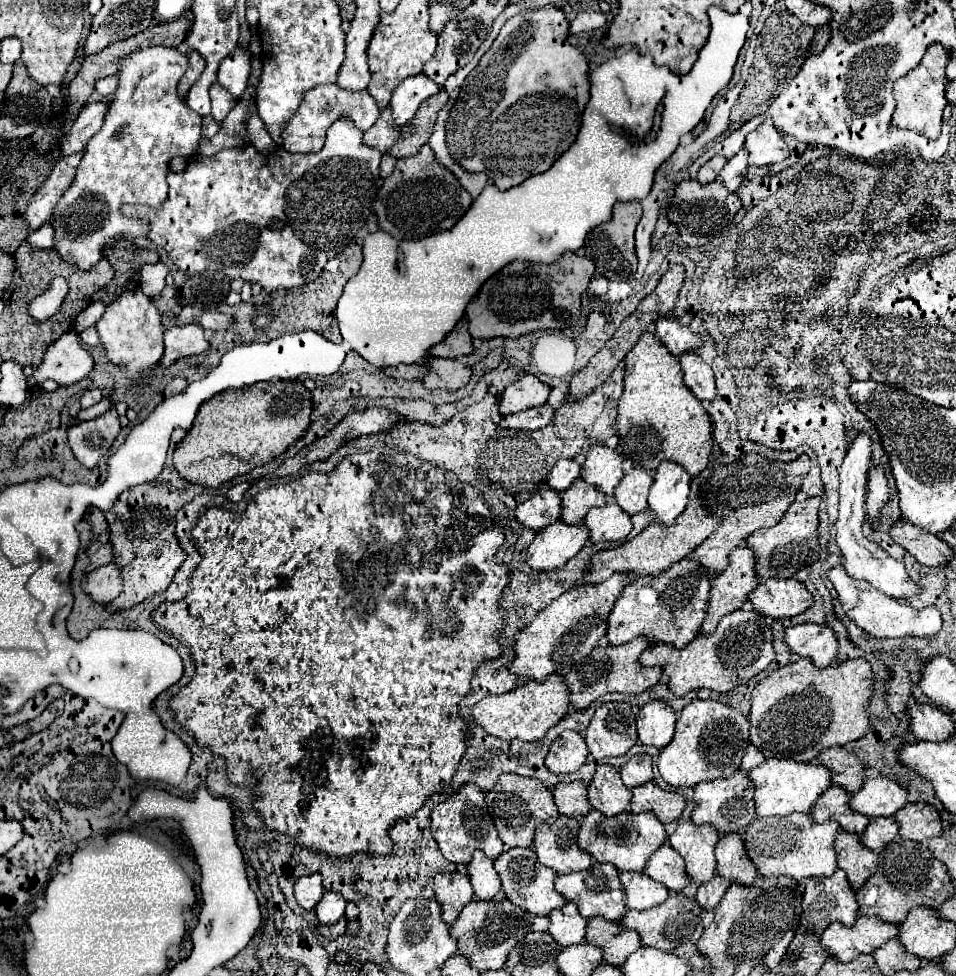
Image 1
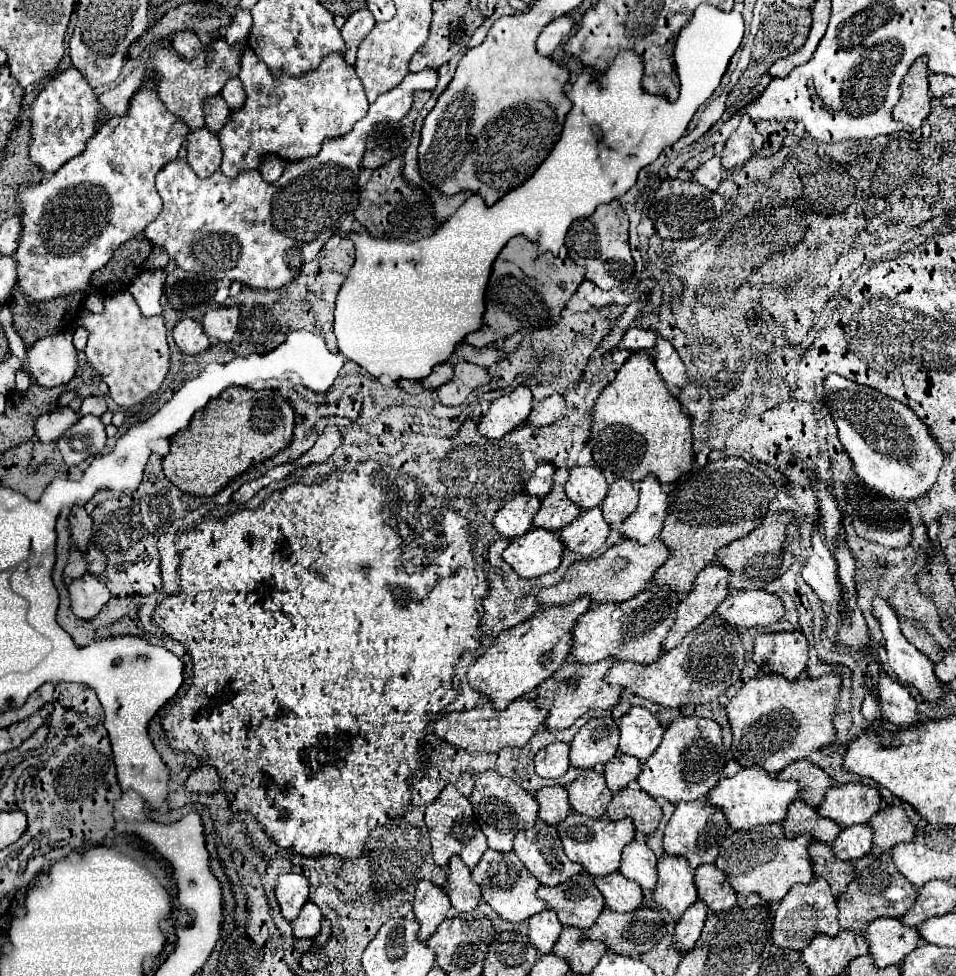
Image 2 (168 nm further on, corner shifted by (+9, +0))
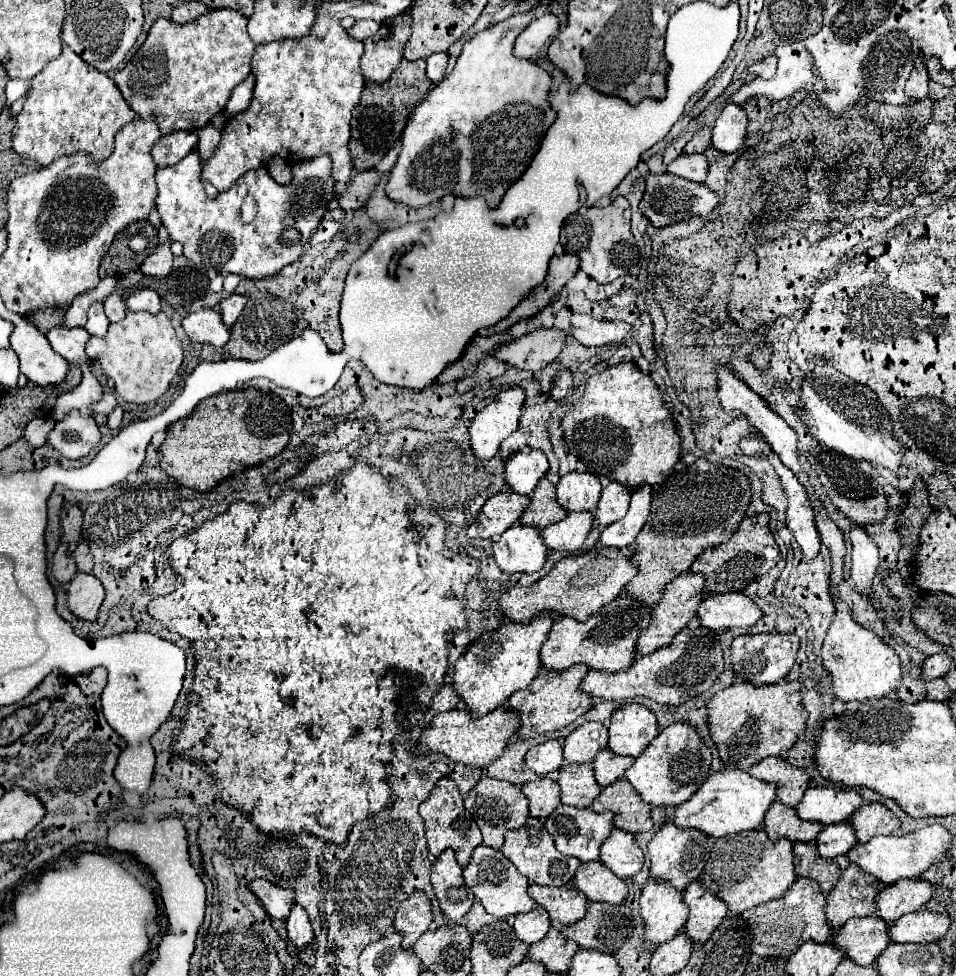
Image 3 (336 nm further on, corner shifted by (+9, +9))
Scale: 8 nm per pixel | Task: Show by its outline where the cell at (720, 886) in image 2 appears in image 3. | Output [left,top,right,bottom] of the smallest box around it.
[684,880,728,942]

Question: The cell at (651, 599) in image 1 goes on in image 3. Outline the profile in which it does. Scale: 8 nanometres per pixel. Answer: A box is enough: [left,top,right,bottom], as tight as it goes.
[540,594,652,672]

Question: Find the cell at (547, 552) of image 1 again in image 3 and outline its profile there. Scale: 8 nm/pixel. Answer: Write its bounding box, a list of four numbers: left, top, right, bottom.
[492,524,548,572]

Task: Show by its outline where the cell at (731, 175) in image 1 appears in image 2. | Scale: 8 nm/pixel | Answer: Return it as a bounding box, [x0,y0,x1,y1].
[692,155,722,191]

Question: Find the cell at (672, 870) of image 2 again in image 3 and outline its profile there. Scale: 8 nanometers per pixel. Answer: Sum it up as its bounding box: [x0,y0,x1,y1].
[640,878,688,946]

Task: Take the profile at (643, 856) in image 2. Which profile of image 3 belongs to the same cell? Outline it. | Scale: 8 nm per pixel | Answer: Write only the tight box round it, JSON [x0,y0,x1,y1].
[600,828,644,878]

